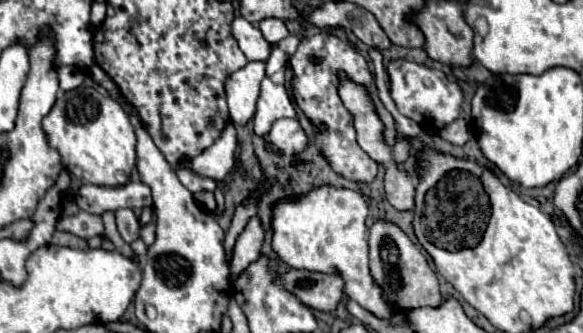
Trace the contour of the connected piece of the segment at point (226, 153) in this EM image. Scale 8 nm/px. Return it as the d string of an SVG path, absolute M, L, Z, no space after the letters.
M229 123L221 133L221 137L201 155L191 159L189 165L195 173L203 177L223 181L225 175L235 165L235 149L237 149L237 131L235 131L235 125Z

